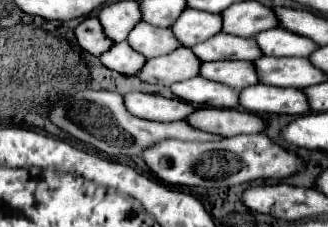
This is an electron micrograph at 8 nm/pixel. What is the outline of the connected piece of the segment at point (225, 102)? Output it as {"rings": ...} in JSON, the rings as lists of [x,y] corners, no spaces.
{"rings":[[[203,77],[179,81],[171,85],[171,93],[187,103],[203,107],[237,107],[237,91],[223,83],[207,81]]]}

